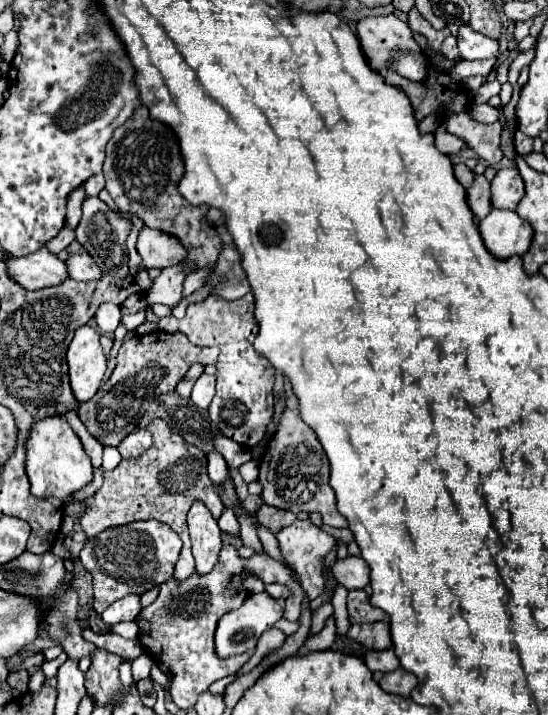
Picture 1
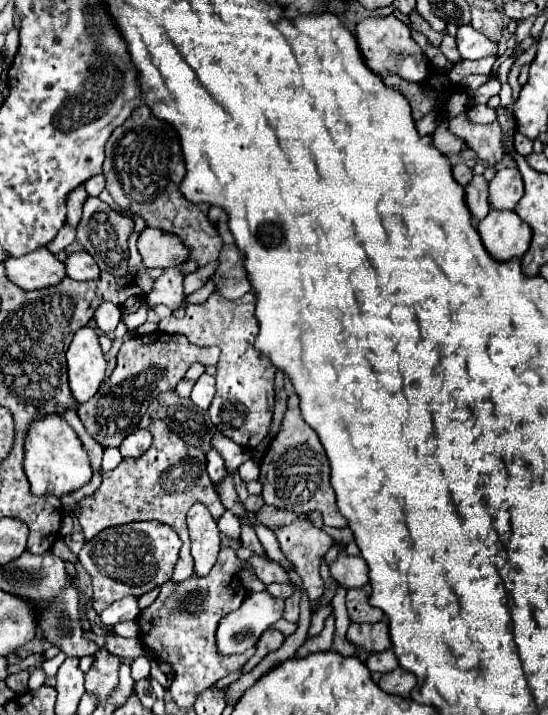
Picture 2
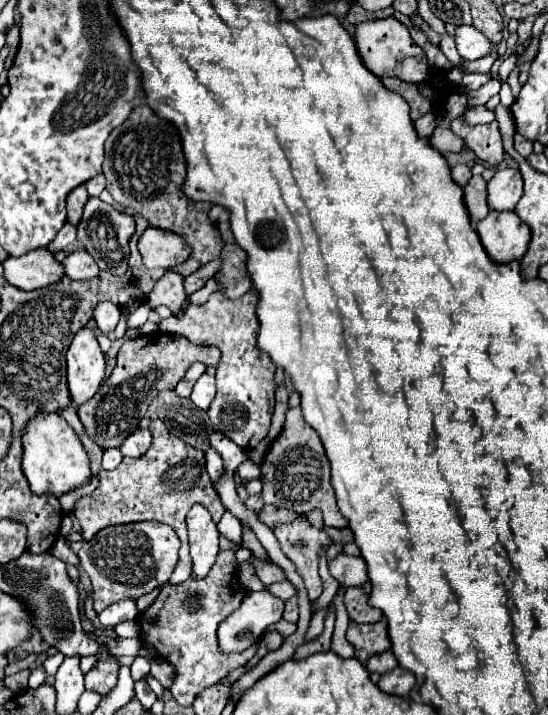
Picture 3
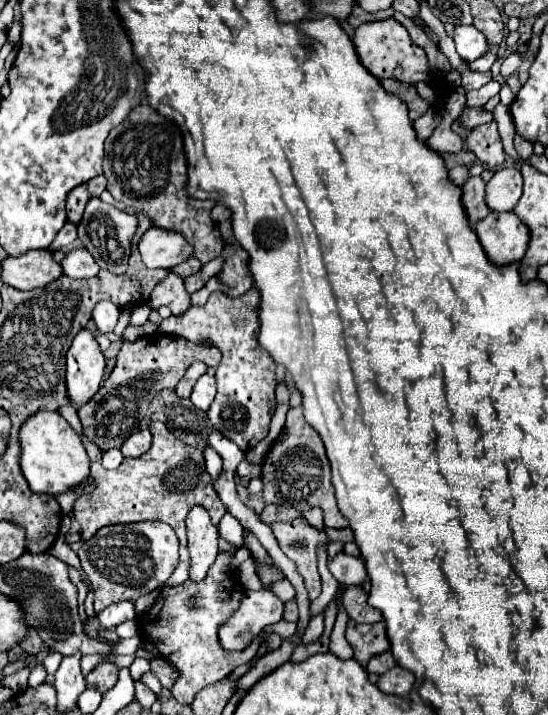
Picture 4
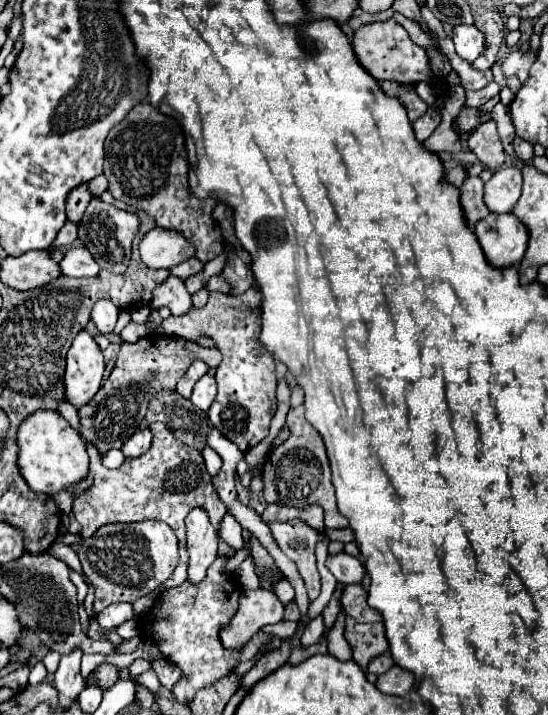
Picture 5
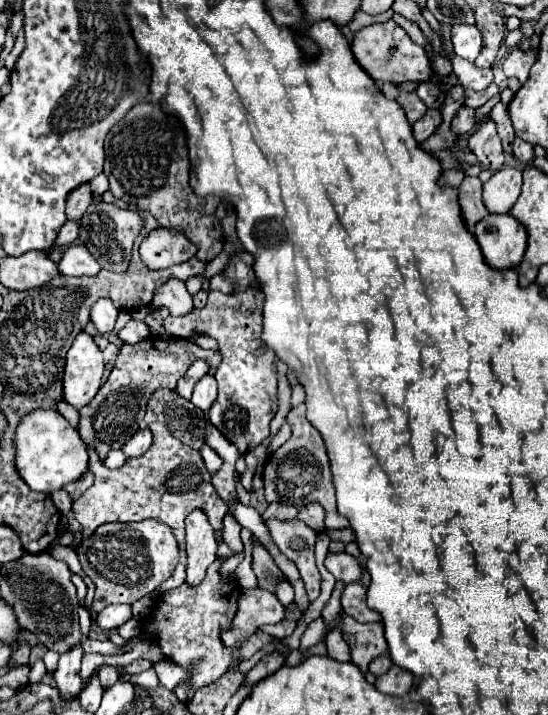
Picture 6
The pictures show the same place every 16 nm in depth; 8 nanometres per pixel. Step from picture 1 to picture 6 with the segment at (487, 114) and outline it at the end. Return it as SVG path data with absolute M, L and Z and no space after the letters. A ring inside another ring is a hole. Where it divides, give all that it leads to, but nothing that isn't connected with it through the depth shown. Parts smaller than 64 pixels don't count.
M462 106L460 110L458 110L458 114L452 118L452 122L450 122L450 130L460 138L460 136L466 136L470 130L472 130L472 126L476 124L476 110L472 110L472 108L468 108L468 106Z

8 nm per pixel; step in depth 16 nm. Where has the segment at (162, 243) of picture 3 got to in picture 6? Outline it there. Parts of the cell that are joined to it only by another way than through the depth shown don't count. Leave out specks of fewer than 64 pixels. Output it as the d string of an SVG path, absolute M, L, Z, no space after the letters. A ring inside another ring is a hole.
M158 228L140 244L140 256L150 270L160 270L196 256L196 244L192 244L182 232Z

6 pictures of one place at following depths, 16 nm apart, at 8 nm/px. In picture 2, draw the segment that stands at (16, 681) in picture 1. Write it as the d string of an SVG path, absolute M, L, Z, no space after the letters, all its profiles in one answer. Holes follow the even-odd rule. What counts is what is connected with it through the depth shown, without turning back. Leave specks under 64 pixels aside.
M20 670L20 672L16 672L16 674L10 674L10 676L6 676L6 686L10 688L10 690L14 690L14 692L26 692L28 690L28 670Z

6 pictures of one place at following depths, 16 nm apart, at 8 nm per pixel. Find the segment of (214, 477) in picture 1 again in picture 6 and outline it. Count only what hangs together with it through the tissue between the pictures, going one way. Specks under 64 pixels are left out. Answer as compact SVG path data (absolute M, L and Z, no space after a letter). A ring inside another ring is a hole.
M204 444L204 448L200 448L200 456L202 456L210 474L214 474L222 466L222 458L208 444Z

